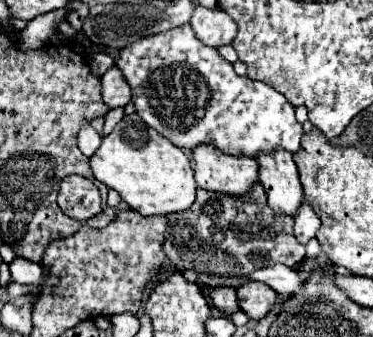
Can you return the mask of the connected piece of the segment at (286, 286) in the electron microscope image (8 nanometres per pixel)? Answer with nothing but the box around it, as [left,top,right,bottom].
[246,265,304,297]

